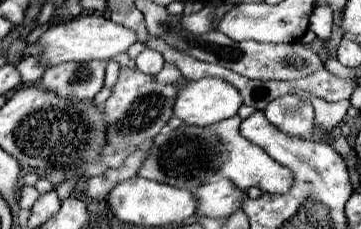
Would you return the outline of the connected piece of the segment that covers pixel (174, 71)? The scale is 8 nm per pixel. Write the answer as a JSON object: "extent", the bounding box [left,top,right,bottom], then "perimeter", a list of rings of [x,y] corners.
{"extent":[155,63,181,83],"perimeter":[[[165,63],[165,67],[155,75],[155,79],[159,83],[177,83],[181,79],[181,71],[175,67],[175,65],[169,65]]]}

